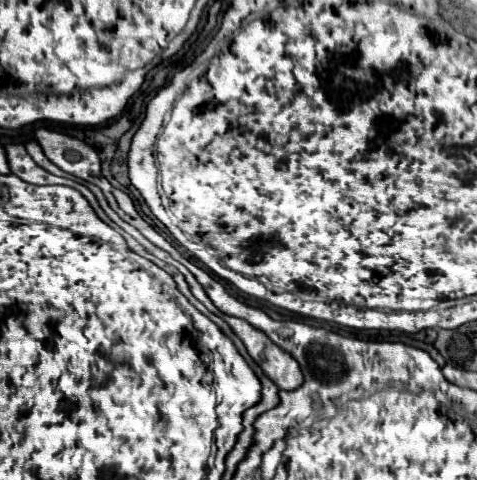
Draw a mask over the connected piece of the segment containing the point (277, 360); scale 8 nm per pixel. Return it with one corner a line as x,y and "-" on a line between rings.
221,316
231,330
241,338
245,344
249,356
261,366
261,370
281,388
281,390
297,390
303,382
303,374
299,370
299,364
291,354
275,346
261,330
253,328
241,318
233,316

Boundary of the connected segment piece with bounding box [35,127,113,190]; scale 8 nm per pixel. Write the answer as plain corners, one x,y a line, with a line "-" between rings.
48,127
37,129
35,140
43,148
45,156
63,172
77,176
85,182
91,182
101,190
113,190
109,180
101,174
101,160
97,152
85,142

